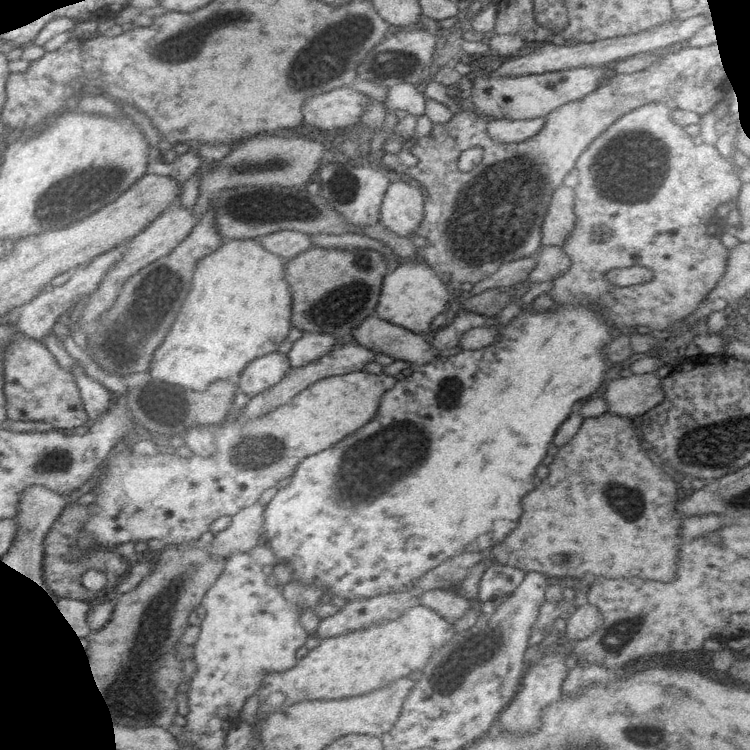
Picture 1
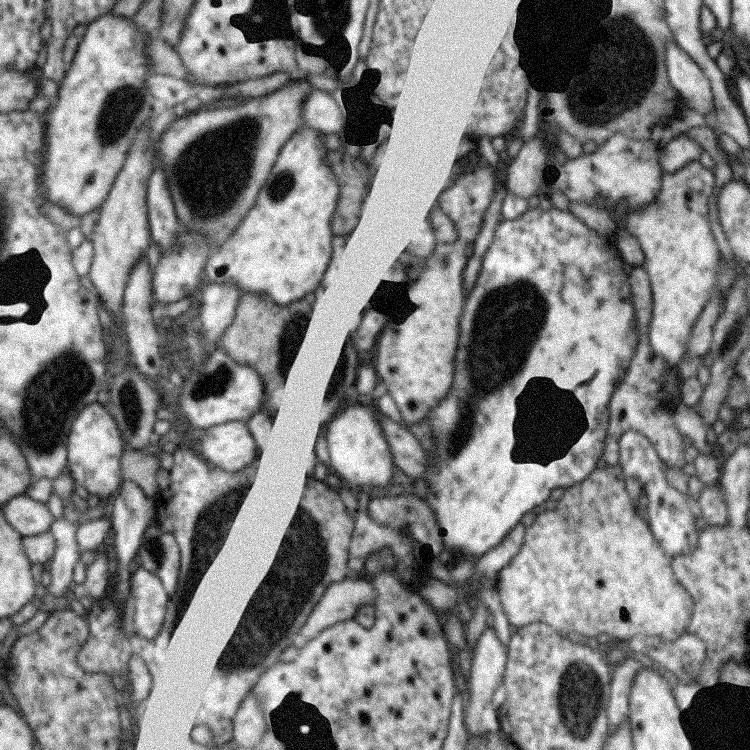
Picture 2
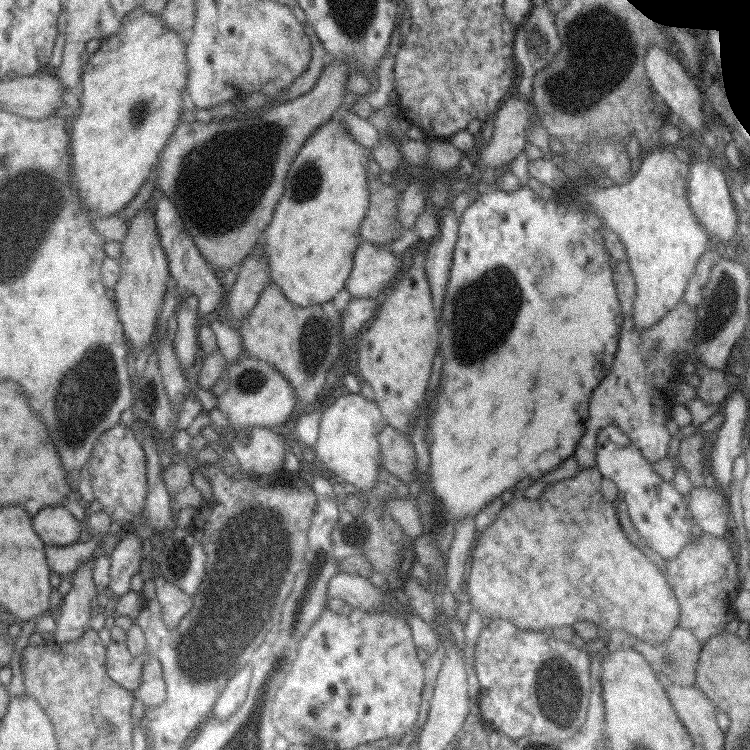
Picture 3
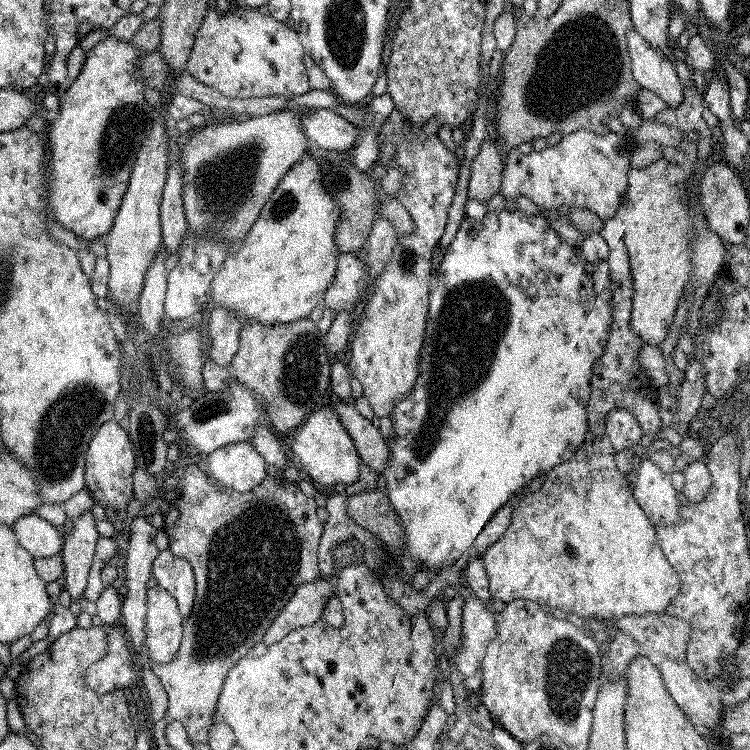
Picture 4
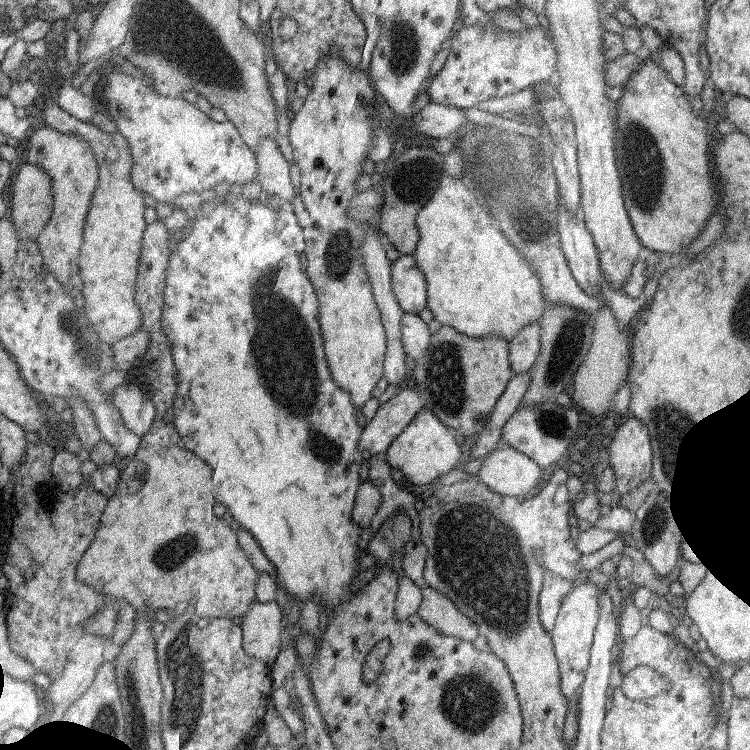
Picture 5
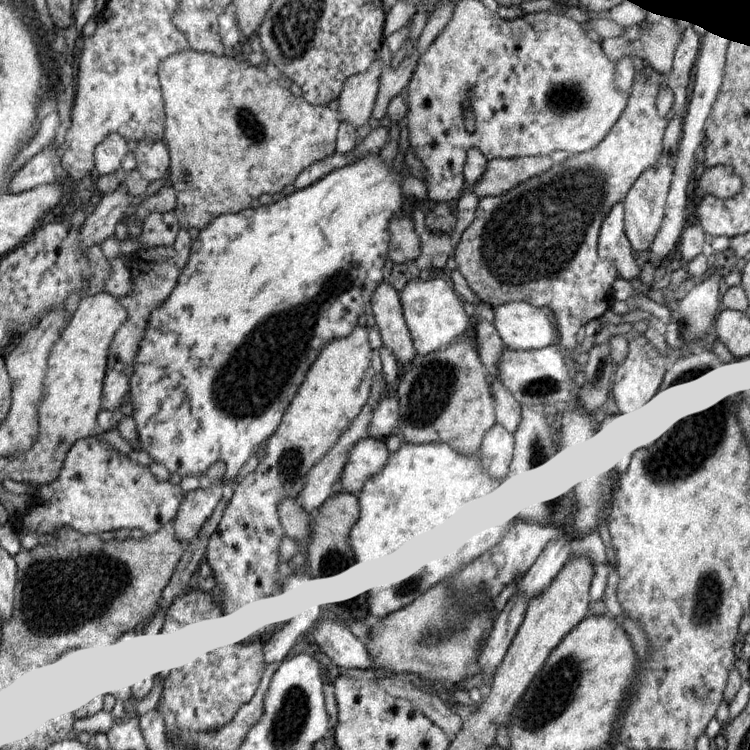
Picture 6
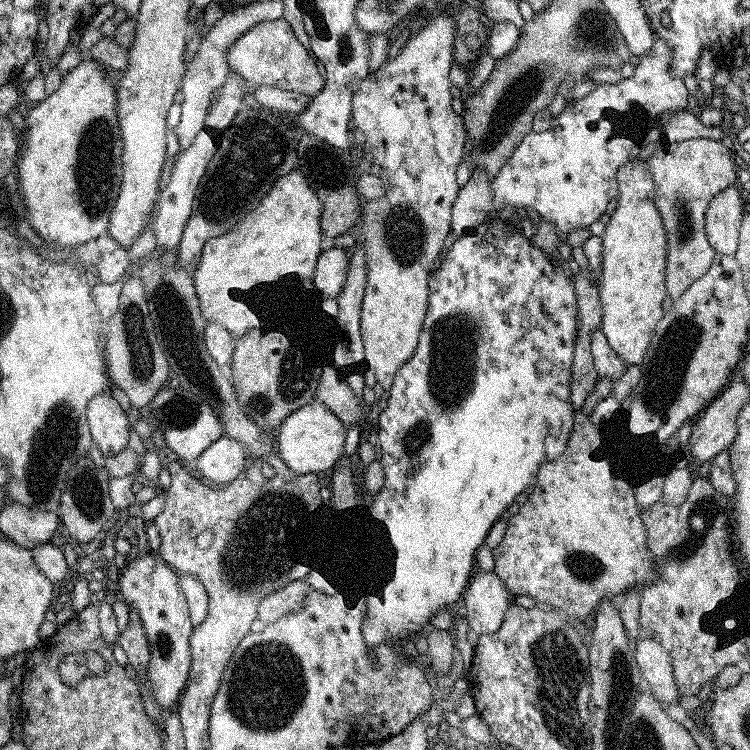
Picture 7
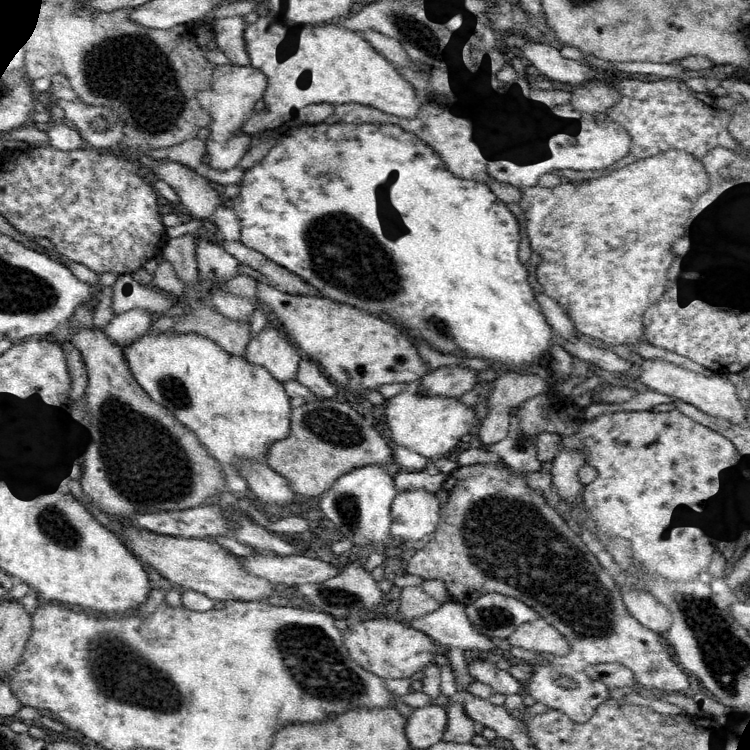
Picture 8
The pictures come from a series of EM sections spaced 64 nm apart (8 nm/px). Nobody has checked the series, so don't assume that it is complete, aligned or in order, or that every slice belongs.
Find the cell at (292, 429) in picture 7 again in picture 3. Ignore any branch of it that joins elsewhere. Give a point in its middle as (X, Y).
(347, 444)

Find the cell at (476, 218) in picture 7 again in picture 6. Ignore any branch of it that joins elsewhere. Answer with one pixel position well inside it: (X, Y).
(195, 508)

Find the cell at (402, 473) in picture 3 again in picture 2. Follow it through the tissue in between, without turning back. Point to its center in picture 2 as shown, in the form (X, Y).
(408, 454)

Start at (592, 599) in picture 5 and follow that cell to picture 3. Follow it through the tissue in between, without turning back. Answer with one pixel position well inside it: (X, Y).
(175, 604)

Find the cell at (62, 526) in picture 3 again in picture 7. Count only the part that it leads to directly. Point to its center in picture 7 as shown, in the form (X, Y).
(32, 528)

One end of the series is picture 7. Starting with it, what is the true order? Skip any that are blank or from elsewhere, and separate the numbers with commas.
7, 1, 5, 6, 4, 2, 8, 3

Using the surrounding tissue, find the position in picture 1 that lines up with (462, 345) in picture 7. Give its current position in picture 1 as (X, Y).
(376, 467)

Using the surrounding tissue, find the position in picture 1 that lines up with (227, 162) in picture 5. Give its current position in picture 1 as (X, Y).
(241, 588)

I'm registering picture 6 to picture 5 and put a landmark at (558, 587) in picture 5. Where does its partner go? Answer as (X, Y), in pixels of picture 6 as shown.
(615, 242)

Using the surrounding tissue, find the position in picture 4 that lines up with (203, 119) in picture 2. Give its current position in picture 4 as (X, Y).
(210, 136)

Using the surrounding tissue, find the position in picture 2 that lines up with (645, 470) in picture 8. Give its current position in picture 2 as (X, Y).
(388, 673)

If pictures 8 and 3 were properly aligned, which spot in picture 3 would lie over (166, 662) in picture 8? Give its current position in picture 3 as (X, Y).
(40, 258)

